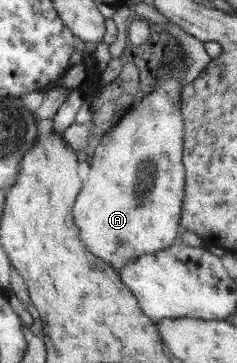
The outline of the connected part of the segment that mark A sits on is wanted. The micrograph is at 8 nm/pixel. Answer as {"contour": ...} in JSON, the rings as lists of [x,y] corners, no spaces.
{"contour":[[[180,49],[169,77],[165,77],[151,93],[135,101],[133,107],[119,119],[119,123],[105,133],[91,160],[87,181],[73,206],[73,219],[85,249],[97,255],[101,261],[105,259],[105,263],[117,271],[141,255],[155,254],[156,251],[175,245],[178,243],[176,238],[182,232],[180,223],[186,171],[183,165],[185,121],[181,115],[183,85],[180,81],[186,68],[184,59],[184,51]]]}

